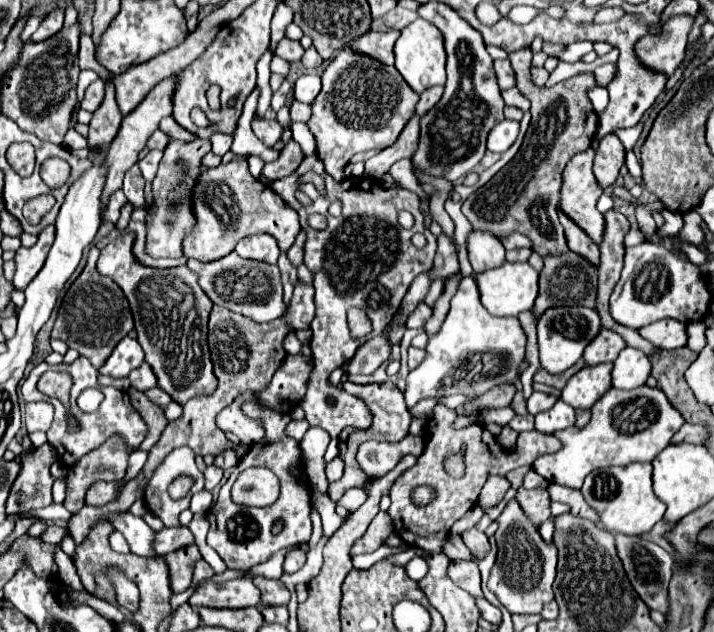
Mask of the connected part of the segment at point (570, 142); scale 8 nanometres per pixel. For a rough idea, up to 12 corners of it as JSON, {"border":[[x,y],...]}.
{"border":[[593,74],[531,84],[531,124],[517,156],[463,202],[473,230],[567,252],[561,172],[597,132]]}

